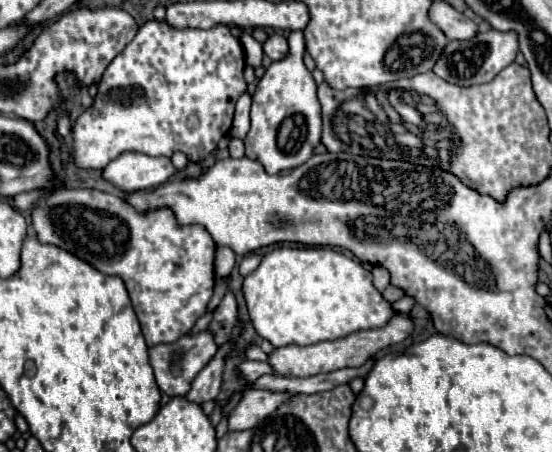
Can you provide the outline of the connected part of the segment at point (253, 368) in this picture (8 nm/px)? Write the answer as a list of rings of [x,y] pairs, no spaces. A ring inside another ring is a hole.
[[[247,360],[247,362],[243,362],[241,366],[239,366],[239,370],[243,372],[243,376],[249,380],[249,382],[253,382],[253,380],[257,380],[259,376],[263,376],[263,374],[275,374],[275,370],[273,370],[273,366],[269,364],[269,362],[253,362],[253,360]]]

